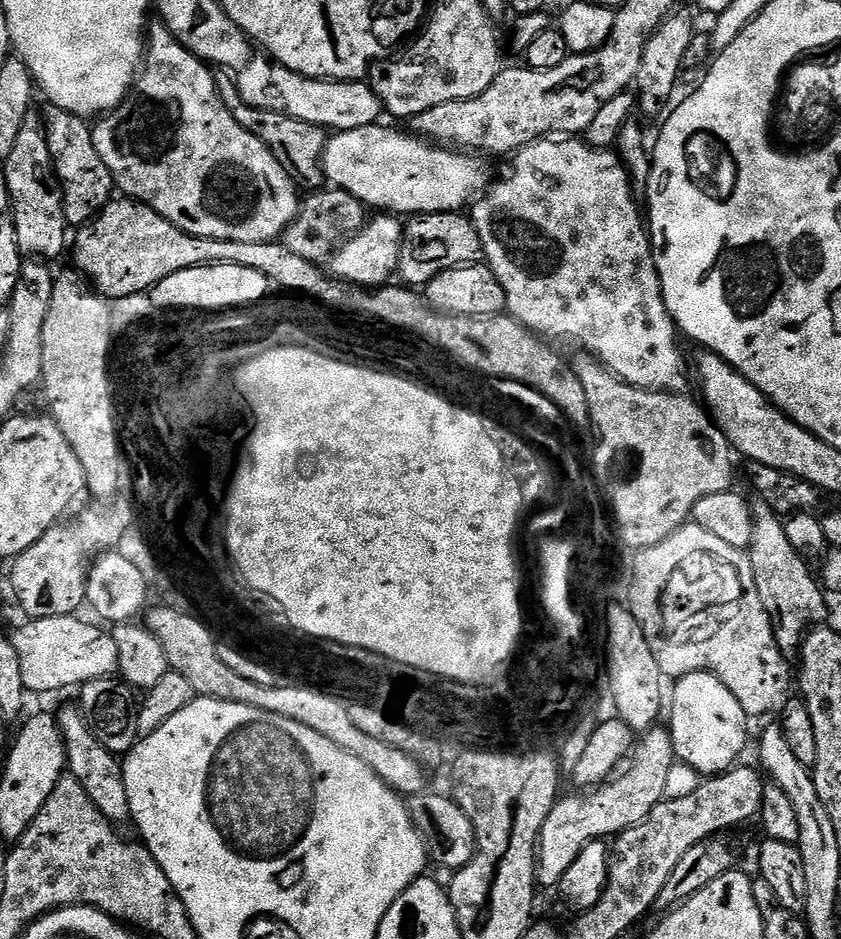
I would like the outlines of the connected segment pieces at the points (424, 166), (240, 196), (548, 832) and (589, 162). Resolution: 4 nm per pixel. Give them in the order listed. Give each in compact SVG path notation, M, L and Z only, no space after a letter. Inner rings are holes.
M377 122L358 130L329 135L324 146L324 174L329 185L348 192L369 209L376 208L372 210L383 210L388 214L460 212L467 209L489 187L492 172L488 169L487 159L476 154L465 154L460 150L449 150L407 131L395 132L394 129L383 128L382 125L383 123Z
M163 22L153 23L147 29L146 55L136 83L133 84L128 97L120 103L116 111L107 113L103 118L95 121L92 137L94 138L94 150L98 150L102 162L106 162L110 174L116 179L116 188L124 191L121 193L125 197L149 204L155 212L162 214L162 218L166 218L171 224L178 226L190 236L229 240L230 242L279 241L283 237L284 231L296 221L296 215L300 213L302 196L298 191L296 181L290 178L290 174L286 174L286 170L278 162L278 158L274 158L274 154L270 154L270 150L261 140L254 138L254 134L250 134L242 126L238 126L238 122L232 117L230 110L226 110L226 106L218 94L213 69L194 54L190 54L190 50L186 50L186 46L182 46L182 42L178 42L174 38L174 34L170 34L170 30Z
M664 726L650 728L635 741L630 763L619 775L587 794L561 795L540 831L536 858L537 885L541 889L555 889L588 843L603 841L606 836L615 838L627 828L641 824L654 810L654 806L665 799L667 792L664 791L672 776L672 763L676 764L677 760L669 729Z
M541 138L535 144L528 144L519 149L511 160L512 169L505 174L504 180L498 182L496 180L470 208L470 219L478 230L483 259L488 269L498 278L498 282L502 282L502 290L508 303L507 315L515 318L519 324L525 324L541 337L557 336L560 340L569 340L570 343L577 344L580 350L591 354L628 384L649 388L651 392L683 393L687 389L684 387L688 384L688 364L684 361L684 352L680 349L679 342L676 341L677 326L672 321L672 315L666 310L658 270L652 257L650 233L642 215L641 205L640 208L636 205L636 196L632 193L634 191L632 178L623 160L615 151L592 148L580 138Z

